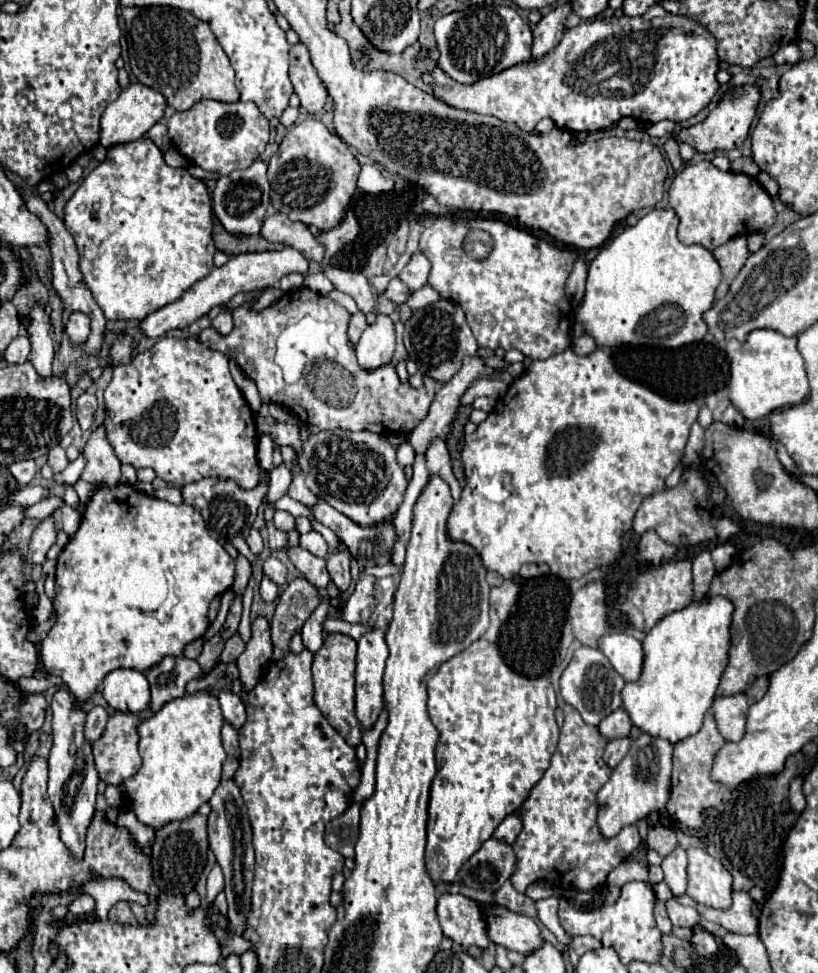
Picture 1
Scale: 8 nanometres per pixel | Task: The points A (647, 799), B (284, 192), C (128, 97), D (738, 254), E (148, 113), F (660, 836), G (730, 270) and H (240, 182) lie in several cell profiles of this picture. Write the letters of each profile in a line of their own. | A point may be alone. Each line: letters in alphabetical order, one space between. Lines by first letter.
A
B
C E
D G
F
H

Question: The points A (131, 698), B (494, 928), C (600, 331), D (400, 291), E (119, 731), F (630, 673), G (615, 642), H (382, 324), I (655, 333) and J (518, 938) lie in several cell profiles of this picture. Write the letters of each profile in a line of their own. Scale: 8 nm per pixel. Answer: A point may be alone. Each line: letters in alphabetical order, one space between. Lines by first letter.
A
B J
C I
D
E
F G
H

